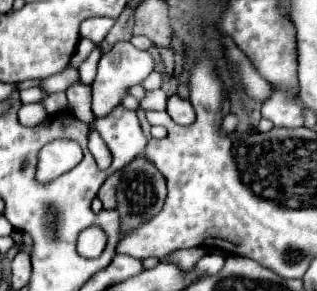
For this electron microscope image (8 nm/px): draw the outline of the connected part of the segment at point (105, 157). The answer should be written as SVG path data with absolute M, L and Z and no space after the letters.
M92 129L89 134L88 148L101 170L105 170L110 166L112 161L110 151L95 129Z

